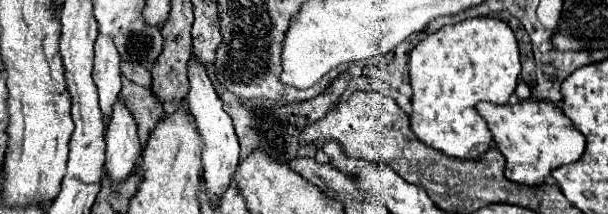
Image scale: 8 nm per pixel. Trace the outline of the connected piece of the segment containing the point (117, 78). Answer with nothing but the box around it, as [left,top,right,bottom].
[93,36,121,120]

